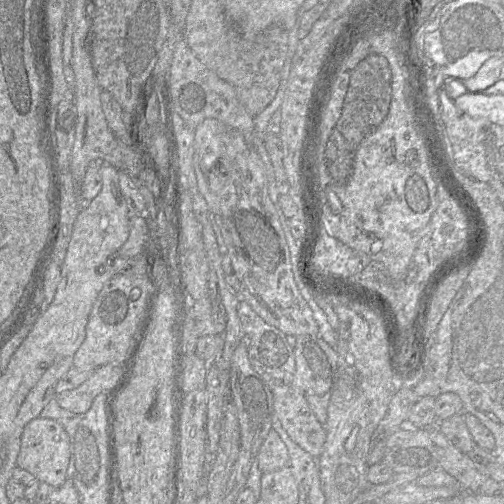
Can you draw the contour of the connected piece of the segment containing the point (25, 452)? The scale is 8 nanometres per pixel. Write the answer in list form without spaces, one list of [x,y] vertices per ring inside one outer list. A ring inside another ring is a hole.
[[[37,417],[24,427],[16,460],[17,467],[32,473],[40,482],[59,487],[67,479],[69,458],[69,438],[59,422],[50,418]]]

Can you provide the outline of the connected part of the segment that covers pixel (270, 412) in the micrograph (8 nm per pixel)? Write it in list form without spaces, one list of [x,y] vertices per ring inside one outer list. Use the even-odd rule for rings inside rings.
[[[239,343],[230,361],[230,391],[232,403],[240,426],[240,448],[250,451],[256,457],[259,449],[272,429],[275,415],[273,392],[266,380],[251,366],[244,343]]]

